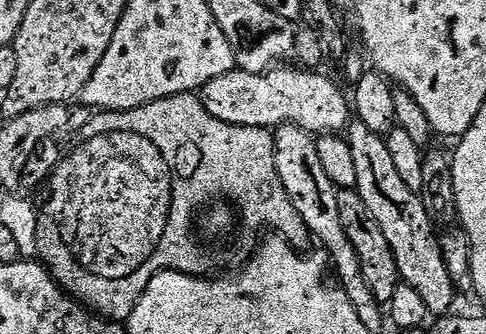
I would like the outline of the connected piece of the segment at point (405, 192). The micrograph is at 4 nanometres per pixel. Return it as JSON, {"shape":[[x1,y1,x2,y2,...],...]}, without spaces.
{"shape":[[350,121,347,141,351,148,351,157,355,160,355,189,359,196,363,196,363,204,367,204,379,228,383,228,383,236,387,236,387,244,391,244,391,252,395,252,395,264,399,264,402,283,419,292,430,315,448,315,452,311,449,309,452,308,453,301,458,301,459,295,453,286,451,272,447,272,447,264,443,264,441,240,435,223,427,214,420,193,407,188,407,183,395,168,386,139,371,132,367,124]]}

